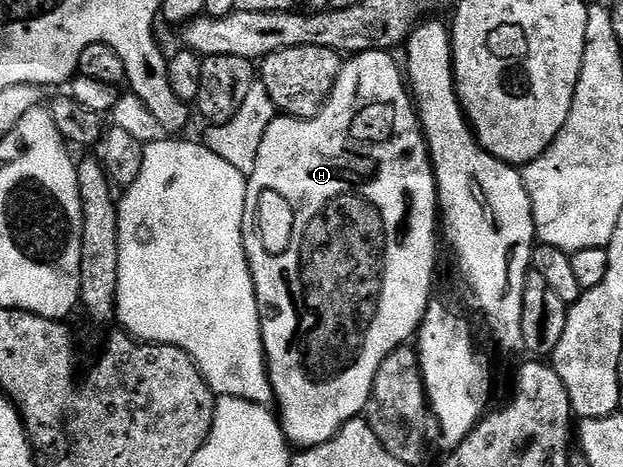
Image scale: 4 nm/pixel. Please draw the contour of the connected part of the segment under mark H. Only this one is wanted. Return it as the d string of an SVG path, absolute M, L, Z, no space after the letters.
M358 52L345 59L334 90L320 113L311 120L277 115L262 138L254 172L247 177L244 249L256 287L256 300L260 304L260 329L264 339L264 355L268 361L268 377L272 379L275 403L280 403L278 419L280 427L284 429L284 437L289 445L300 450L313 448L334 438L346 422L357 419L363 413L360 411L367 404L369 406L373 399L372 388L379 368L388 355L396 348L407 345L419 333L428 306L434 299L432 283L436 280L436 228L438 232L436 173L432 171L428 146L401 65L399 68L390 57L388 52Z

